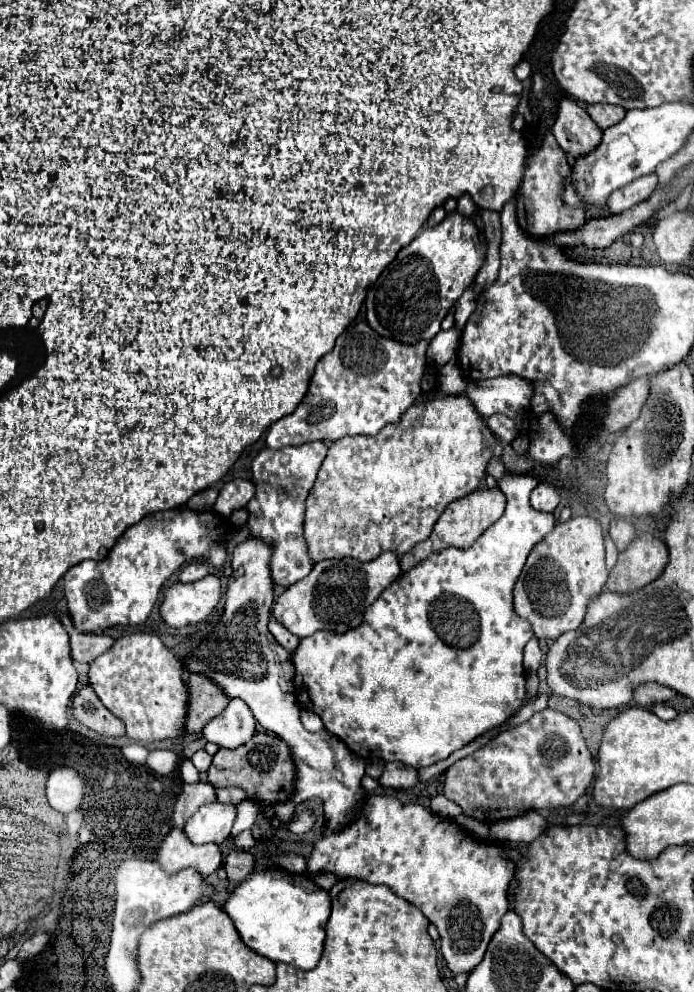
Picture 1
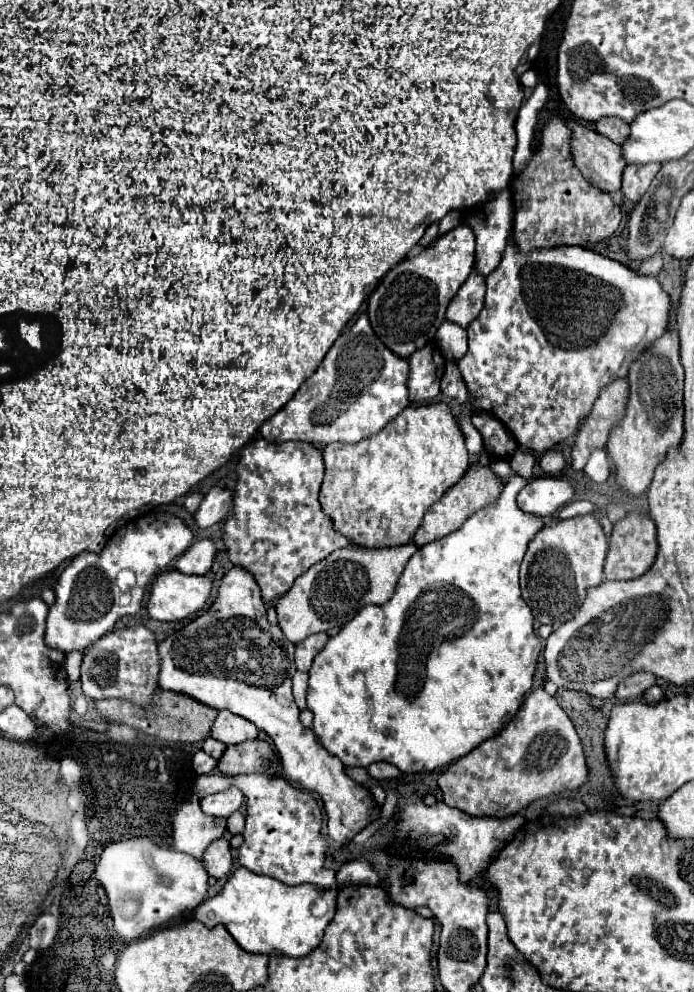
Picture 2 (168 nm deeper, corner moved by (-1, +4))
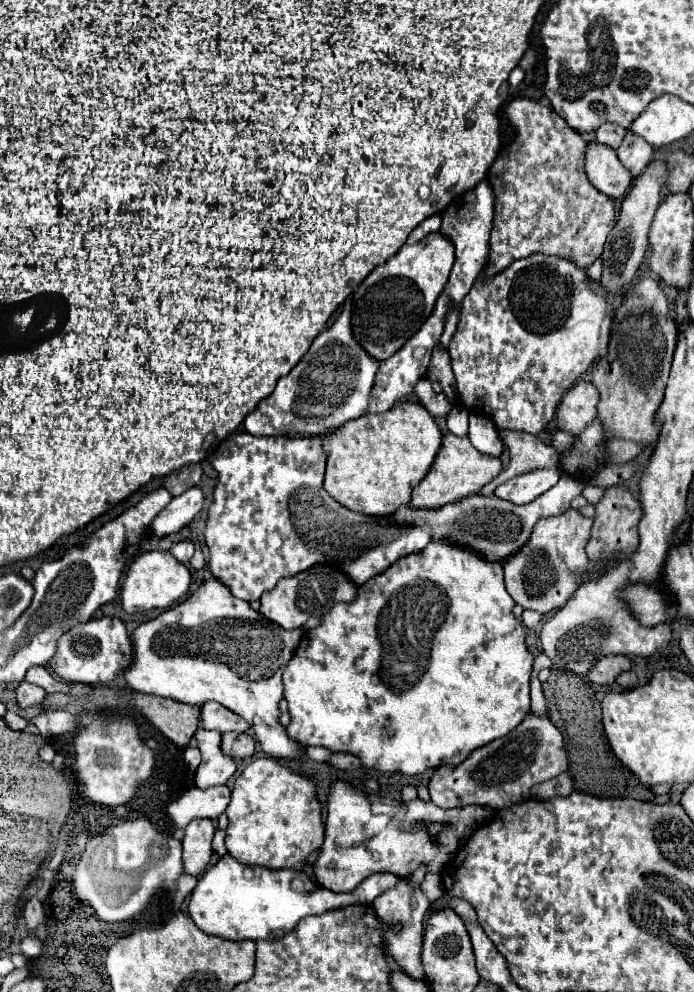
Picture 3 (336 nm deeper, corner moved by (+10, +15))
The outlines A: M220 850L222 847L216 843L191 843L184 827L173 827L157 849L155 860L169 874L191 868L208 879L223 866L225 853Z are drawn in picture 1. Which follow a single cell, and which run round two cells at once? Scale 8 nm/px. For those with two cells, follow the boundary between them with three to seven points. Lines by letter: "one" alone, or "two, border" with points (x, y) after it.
A: one

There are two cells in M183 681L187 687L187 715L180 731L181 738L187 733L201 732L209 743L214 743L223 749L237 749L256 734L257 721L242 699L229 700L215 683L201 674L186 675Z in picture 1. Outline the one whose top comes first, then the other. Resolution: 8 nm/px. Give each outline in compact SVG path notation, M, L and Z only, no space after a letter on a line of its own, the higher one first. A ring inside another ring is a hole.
M189 674L184 676L183 681L187 687L187 715L180 731L181 738L187 733L202 732L204 726L222 714L229 703L229 698L204 675Z
M232 699L222 714L211 719L201 733L209 743L223 749L237 749L256 734L256 722L242 699Z

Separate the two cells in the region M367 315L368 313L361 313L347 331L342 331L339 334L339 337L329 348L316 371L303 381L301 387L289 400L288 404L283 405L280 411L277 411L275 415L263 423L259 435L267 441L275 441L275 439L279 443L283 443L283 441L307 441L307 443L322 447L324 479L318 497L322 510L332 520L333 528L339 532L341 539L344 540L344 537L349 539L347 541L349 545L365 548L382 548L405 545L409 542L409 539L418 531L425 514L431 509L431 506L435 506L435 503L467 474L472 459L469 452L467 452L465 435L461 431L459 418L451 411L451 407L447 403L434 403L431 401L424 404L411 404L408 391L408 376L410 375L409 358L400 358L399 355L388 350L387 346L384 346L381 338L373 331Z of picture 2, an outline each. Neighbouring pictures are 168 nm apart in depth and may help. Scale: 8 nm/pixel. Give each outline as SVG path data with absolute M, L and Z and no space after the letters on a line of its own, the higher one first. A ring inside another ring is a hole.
M361 313L347 331L339 334L319 367L303 381L288 404L263 423L260 436L267 441L307 441L320 447L336 442L355 444L378 434L412 405L408 391L409 358L400 358L384 346L367 315Z
M432 401L406 407L378 434L358 443L330 443L322 447L322 454L324 479L318 497L322 510L332 520L341 539L347 537L349 545L365 548L392 547L409 542L427 511L463 479L472 462L458 416L447 403Z

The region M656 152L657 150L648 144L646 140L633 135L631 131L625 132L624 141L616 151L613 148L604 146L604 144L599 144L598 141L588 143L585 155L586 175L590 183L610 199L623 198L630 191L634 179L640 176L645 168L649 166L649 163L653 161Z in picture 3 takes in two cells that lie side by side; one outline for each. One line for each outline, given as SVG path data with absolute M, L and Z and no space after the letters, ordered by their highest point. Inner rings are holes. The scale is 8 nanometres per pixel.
M625 132L622 145L615 151L623 166L630 171L635 179L644 172L649 163L653 161L657 150L640 136L633 135L633 132Z
M598 141L587 144L587 152L585 155L585 171L590 183L597 188L599 192L603 192L610 199L623 198L630 191L634 177L630 171L620 162L613 148L608 148Z

